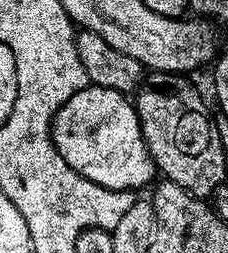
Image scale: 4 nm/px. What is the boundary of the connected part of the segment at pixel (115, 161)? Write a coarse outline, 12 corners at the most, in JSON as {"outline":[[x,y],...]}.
{"outline":[[84,87],[51,134],[75,173],[107,189],[154,182],[137,108]]}

